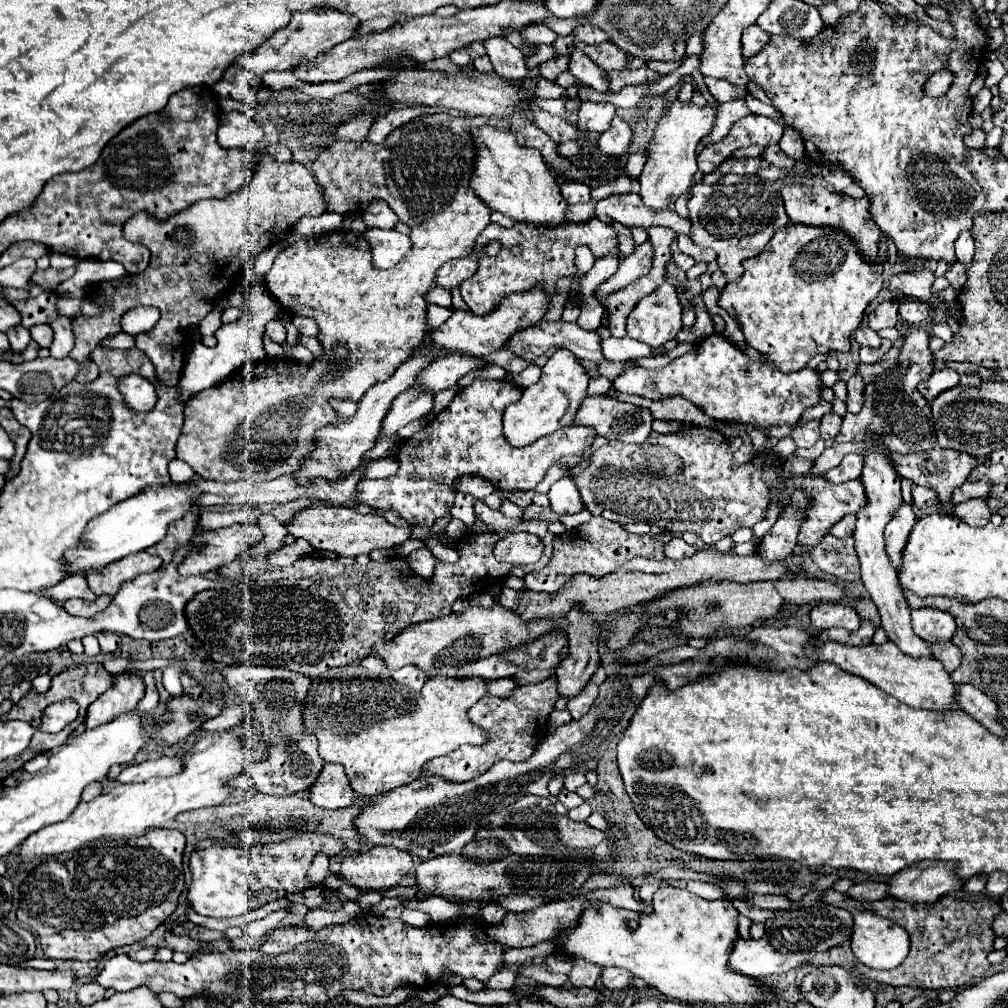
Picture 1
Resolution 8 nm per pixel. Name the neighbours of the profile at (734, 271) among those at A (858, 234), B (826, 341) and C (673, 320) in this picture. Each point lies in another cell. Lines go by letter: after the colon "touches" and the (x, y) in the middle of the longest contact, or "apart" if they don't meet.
A: touches (783, 203)
B: touches (756, 255)
C: apart

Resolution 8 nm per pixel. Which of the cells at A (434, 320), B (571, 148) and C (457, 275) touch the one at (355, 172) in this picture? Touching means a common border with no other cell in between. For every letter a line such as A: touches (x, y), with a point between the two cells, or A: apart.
A: touches (425, 318)
B: touches (561, 155)
C: touches (445, 263)

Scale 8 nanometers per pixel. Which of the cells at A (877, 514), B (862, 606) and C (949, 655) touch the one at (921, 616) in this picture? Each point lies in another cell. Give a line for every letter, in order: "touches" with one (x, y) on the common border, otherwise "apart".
A: touches (914, 630)
B: apart
C: touches (940, 641)

